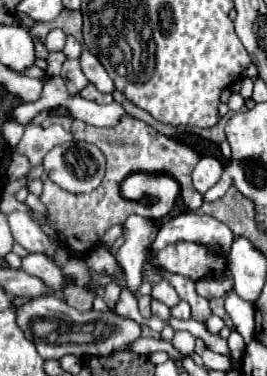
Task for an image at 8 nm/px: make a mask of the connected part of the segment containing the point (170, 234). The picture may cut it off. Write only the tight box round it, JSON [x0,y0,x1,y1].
[150,212,234,254]

